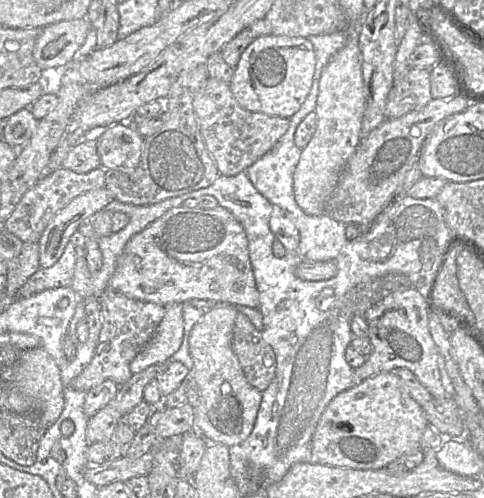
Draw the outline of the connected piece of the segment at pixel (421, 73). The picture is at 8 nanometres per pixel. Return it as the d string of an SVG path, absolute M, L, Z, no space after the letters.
M410 68L404 78L394 81L387 97L385 117L400 118L431 100L430 69Z

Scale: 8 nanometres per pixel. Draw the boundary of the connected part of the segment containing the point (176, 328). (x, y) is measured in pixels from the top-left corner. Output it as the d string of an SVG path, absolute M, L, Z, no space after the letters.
M183 303L164 306L164 317L155 334L130 364L132 374L142 372L151 365L164 363L181 347L183 341Z

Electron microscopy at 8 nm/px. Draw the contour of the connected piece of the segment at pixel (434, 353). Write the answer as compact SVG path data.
M410 287L386 294L365 312L363 317L368 324L368 339L372 344L372 352L362 366L354 369L356 385L379 373L406 368L435 399L446 399L448 395L442 385L437 365L438 349L428 328L428 311L429 304L422 289Z

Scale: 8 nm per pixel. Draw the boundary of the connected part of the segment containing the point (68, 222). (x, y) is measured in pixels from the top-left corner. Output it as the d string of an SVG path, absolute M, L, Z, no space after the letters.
M102 187L81 194L56 213L38 242L40 267L53 266L80 224L103 210L113 200L112 193Z

